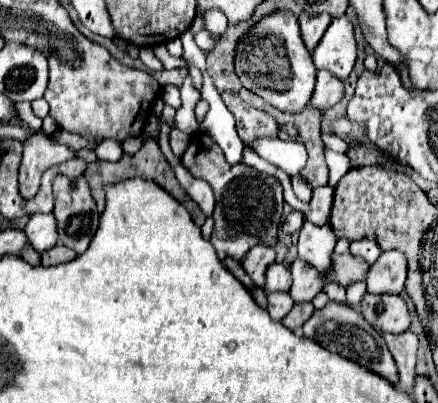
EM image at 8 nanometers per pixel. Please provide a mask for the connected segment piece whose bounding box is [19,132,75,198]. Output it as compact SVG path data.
M33 132L21 144L23 144L23 160L19 168L19 190L27 198L37 194L41 174L49 166L71 160L75 156L75 152L71 152L69 148L49 142L49 138L43 132Z

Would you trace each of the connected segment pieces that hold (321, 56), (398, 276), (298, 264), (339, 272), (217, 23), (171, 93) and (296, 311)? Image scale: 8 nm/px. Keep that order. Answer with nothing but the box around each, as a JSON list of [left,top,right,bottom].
[[313,16,357,80],[367,250,407,294],[289,260,323,302],[333,252,367,286],[205,9,228,34],[162,85,181,110],[281,304,311,330]]

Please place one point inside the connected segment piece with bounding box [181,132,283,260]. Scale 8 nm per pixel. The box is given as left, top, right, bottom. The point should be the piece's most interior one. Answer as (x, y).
(247, 207)

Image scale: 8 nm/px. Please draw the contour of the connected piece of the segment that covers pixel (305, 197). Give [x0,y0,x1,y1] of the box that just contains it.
[293,176,311,202]

